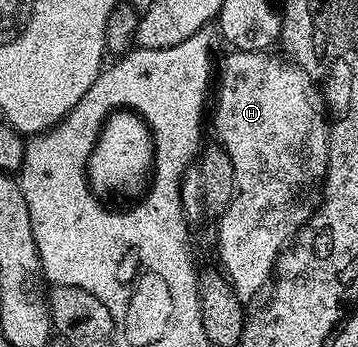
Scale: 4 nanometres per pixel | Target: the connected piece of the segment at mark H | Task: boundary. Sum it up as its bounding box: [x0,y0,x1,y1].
[210,51,330,302]

